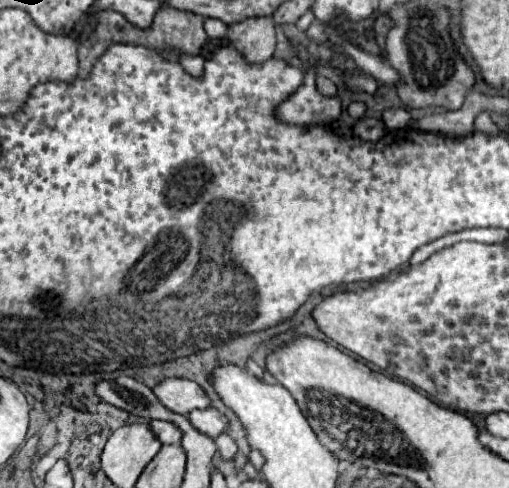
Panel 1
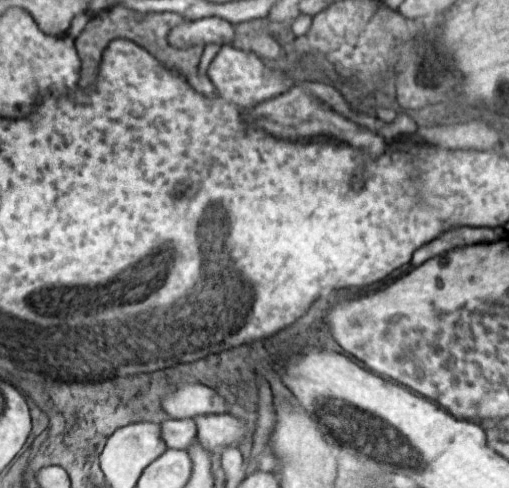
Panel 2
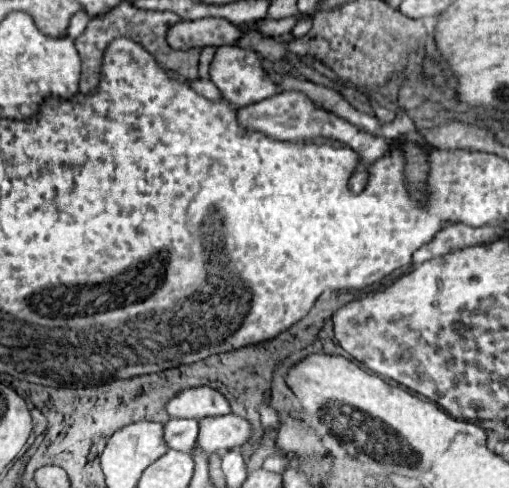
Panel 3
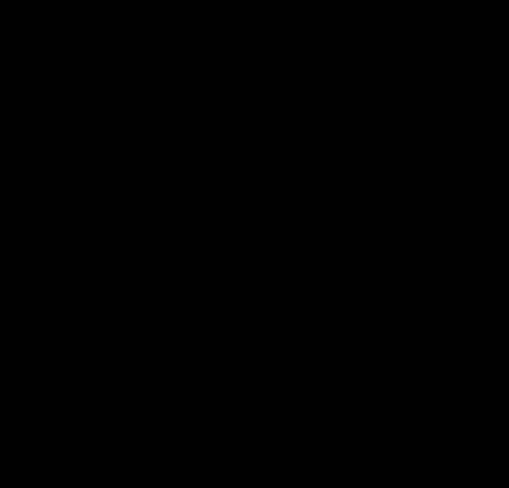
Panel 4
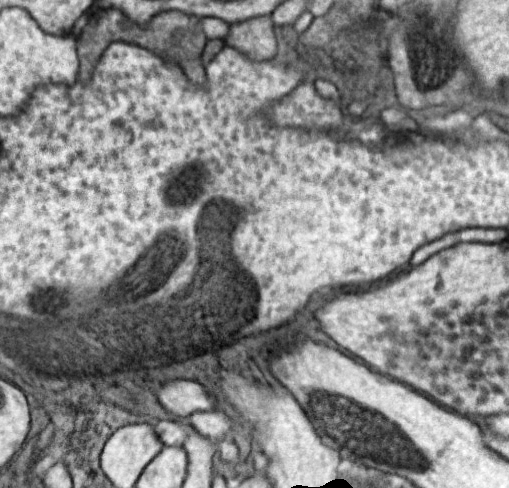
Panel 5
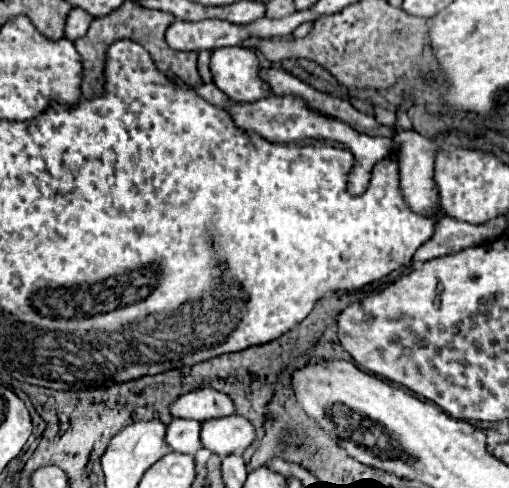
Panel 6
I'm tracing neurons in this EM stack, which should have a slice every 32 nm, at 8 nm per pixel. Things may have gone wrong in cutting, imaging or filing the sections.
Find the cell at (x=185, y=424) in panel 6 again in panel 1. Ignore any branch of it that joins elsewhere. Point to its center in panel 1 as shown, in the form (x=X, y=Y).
(x=168, y=435)

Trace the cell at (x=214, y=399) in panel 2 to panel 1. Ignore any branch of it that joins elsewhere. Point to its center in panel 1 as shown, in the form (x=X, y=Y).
(x=180, y=395)

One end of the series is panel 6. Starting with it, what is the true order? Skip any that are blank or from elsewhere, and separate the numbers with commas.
6, 3, 2, 5, 1

